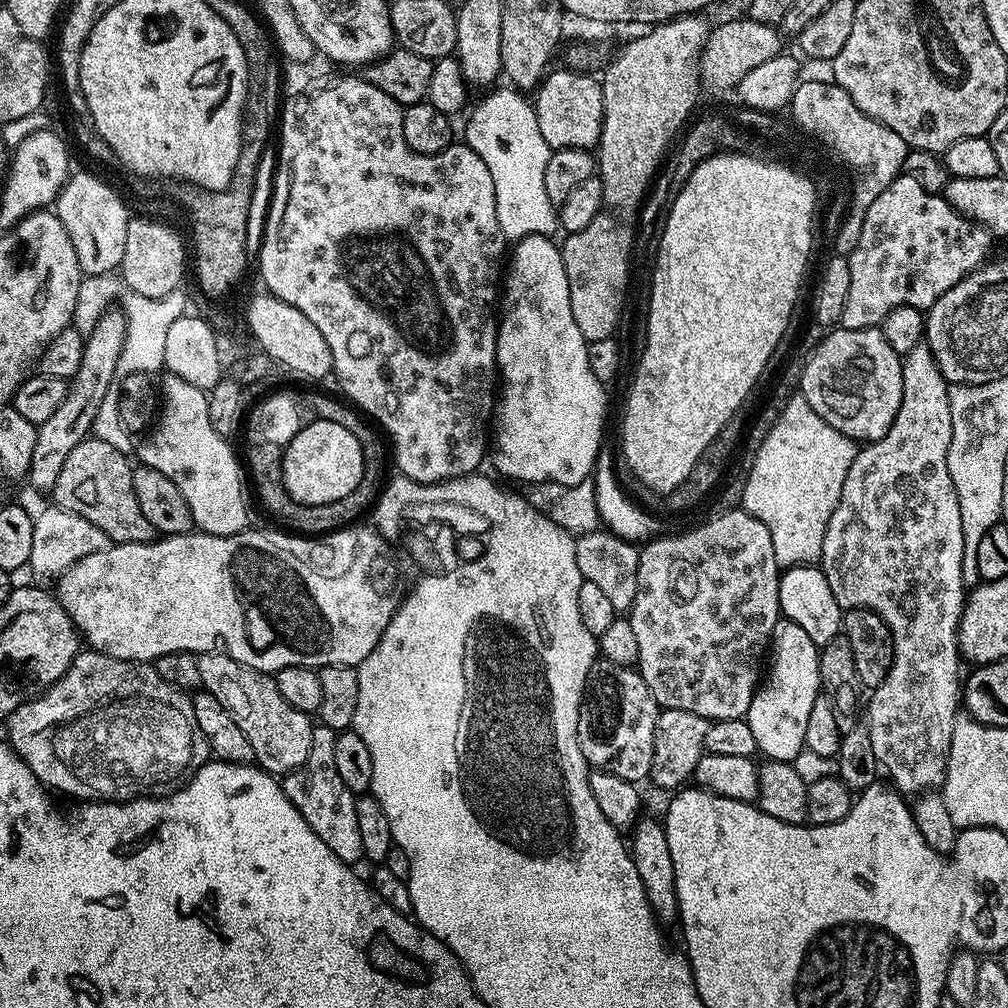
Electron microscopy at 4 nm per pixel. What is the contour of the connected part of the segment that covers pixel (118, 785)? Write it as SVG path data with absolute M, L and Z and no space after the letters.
M81 650L74 658L72 665L66 670L66 674L62 674L62 678L58 678L58 682L54 682L45 692L33 696L31 700L18 706L18 710L11 712L7 718L6 727L8 727L9 736L7 739L13 750L23 758L26 766L30 766L30 770L38 777L41 784L52 790L57 788L58 791L65 792L68 796L77 796L75 799L80 802L97 800L123 802L139 800L141 796L169 796L171 792L183 788L196 771L210 759L208 743L202 730L198 730L198 721L194 718L194 706L185 693L179 692L174 686L166 683L151 663L119 660L91 650Z

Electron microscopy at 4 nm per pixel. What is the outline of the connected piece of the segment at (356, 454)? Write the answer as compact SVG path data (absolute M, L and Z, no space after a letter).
M311 420L282 449L280 472L290 498L303 506L322 506L346 498L364 477L362 446L346 426L329 420Z

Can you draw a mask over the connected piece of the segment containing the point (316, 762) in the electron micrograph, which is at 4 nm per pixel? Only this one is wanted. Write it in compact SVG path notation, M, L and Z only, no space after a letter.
M317 723L312 730L310 754L306 754L306 762L293 772L283 777L284 796L294 802L298 814L310 822L310 830L342 858L342 862L356 866L359 860L365 859L362 850L362 837L358 830L358 814L356 813L356 796L342 782L338 774L338 766L334 763L334 742L338 733L330 726Z

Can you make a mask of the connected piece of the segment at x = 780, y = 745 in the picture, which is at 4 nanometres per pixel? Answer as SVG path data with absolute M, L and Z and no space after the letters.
M785 618L777 620L772 631L766 675L757 687L746 717L759 751L765 752L768 760L791 762L799 752L804 751L806 721L810 718L814 698L821 692L820 648L797 622Z

